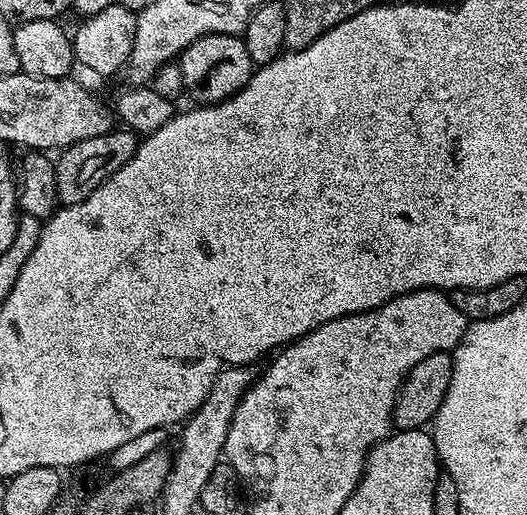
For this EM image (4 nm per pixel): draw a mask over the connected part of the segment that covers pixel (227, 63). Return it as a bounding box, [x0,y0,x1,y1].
[180,34,256,104]

